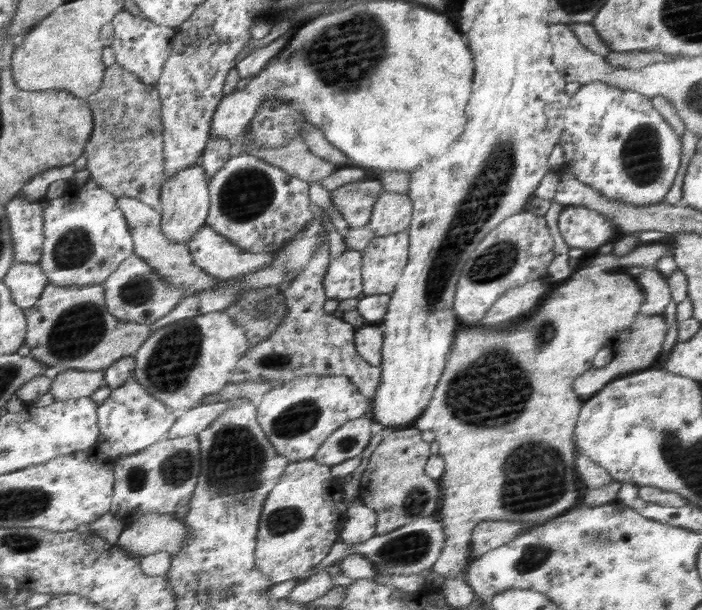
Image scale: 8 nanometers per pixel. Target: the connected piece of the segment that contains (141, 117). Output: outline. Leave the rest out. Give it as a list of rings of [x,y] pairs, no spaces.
[[[123,65],[108,66],[102,86],[86,98],[94,126],[83,152],[90,179],[100,188],[109,190],[117,199],[131,197],[156,210],[161,208],[166,159],[162,154],[163,120],[160,120],[158,91],[155,85],[144,83]]]

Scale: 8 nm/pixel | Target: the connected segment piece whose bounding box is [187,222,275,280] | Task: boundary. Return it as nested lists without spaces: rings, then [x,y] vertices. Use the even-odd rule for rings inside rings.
[[[207,222],[191,236],[187,246],[195,265],[220,280],[252,273],[254,269],[268,266],[275,257],[270,253],[246,253],[214,231]]]

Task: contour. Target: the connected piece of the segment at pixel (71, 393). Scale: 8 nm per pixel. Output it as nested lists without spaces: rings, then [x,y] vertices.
[[[70,369],[58,373],[49,392],[55,400],[90,397],[103,386],[105,379],[104,371]]]

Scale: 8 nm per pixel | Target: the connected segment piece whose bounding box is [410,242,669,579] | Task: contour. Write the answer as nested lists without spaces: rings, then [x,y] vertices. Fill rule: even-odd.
[[[658,242],[641,244],[622,257],[594,253],[594,258],[586,266],[576,268],[568,280],[553,283],[538,306],[514,326],[486,330],[482,326],[460,324],[442,378],[434,390],[434,398],[423,414],[410,424],[420,431],[434,432],[439,455],[445,462],[439,483],[442,489],[440,514],[446,539],[431,570],[444,578],[464,576],[471,562],[471,535],[482,520],[520,521],[534,527],[556,519],[582,498],[582,488],[576,478],[576,446],[572,440],[582,400],[574,394],[572,383],[583,372],[594,368],[594,358],[600,346],[610,345],[614,351],[614,358],[606,365],[606,374],[612,374],[612,381],[646,369],[656,360],[666,338],[665,318],[662,314],[639,316],[642,290],[628,268],[654,268],[666,252],[669,247]]]

